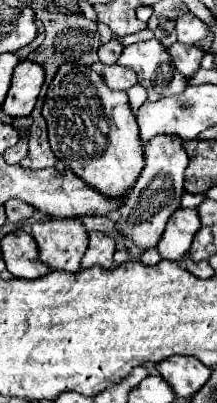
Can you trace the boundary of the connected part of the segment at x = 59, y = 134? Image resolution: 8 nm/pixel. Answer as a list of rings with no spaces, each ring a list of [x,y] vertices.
[[[62,65],[48,85],[42,115],[48,123],[52,153],[86,185],[106,197],[126,197],[144,169],[144,149],[136,117],[124,91],[112,91],[92,69]]]

